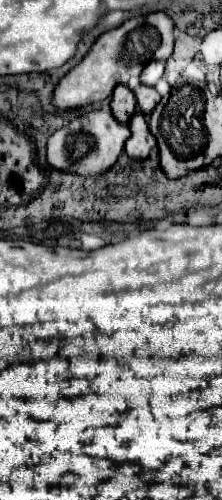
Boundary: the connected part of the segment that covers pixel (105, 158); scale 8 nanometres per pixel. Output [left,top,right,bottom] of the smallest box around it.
[48,110,130,176]

